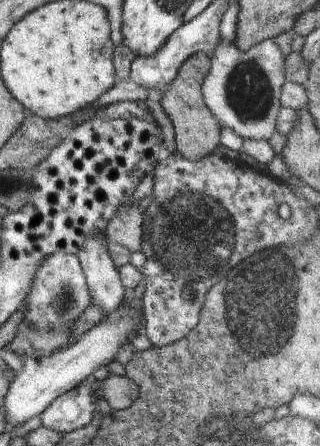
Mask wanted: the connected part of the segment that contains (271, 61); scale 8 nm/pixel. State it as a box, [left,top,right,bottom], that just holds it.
[202,39,285,141]

